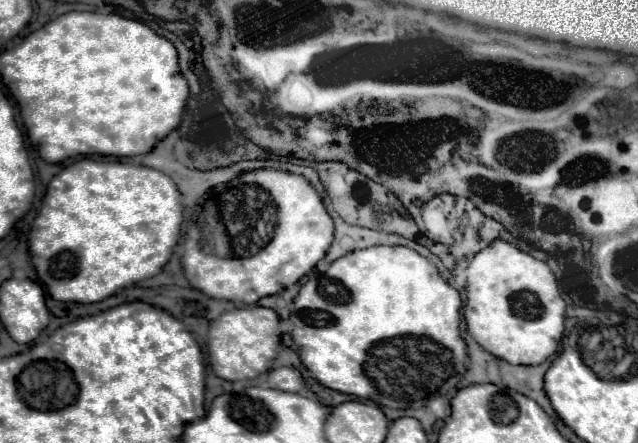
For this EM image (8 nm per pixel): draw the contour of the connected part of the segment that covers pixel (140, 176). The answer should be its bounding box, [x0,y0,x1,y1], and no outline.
[29,158,181,304]

